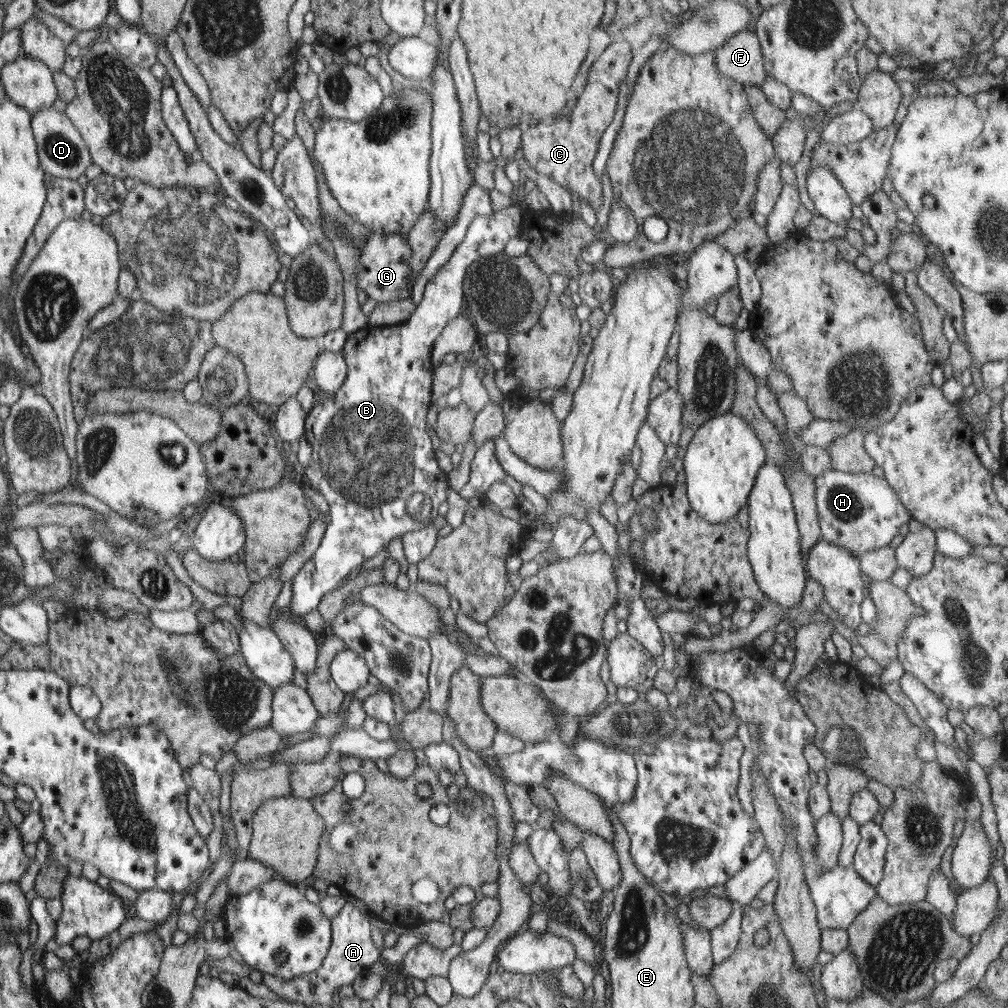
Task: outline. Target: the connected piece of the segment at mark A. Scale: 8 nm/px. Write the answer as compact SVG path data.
M348 899L336 918L333 918L333 945L325 956L325 964L314 973L286 982L274 982L272 992L276 992L280 998L296 1001L310 1007L311 1004L323 1004L332 1006L332 995L342 986L353 984L361 975L369 973L370 966L379 958L379 950L372 941L370 931L371 918L362 910L358 902Z

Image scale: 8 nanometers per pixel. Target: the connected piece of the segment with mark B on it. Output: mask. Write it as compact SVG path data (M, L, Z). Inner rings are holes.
M515 207L492 209L490 215L478 215L471 220L463 241L456 247L448 263L428 280L422 302L417 305L408 321L394 325L372 327L367 324L350 334L343 348L347 364L347 375L334 398L322 400L310 410L305 422L303 437L312 447L312 460L305 469L305 482L327 500L331 517L325 535L313 558L293 578L291 604L286 608L295 618L302 618L318 607L321 598L340 586L350 574L360 569L362 562L374 558L390 541L416 530L416 522L410 522L406 502L415 492L431 498L434 508L446 502L446 472L434 458L432 440L426 434L426 412L430 410L430 388L432 388L432 364L430 352L432 342L441 337L446 325L461 314L464 294L464 278L468 266L490 254L500 254L510 238L519 235L523 222L523 209Z

